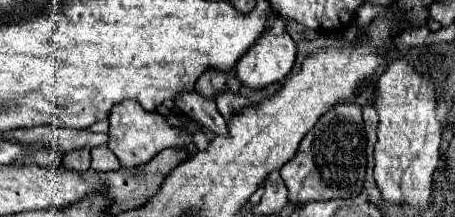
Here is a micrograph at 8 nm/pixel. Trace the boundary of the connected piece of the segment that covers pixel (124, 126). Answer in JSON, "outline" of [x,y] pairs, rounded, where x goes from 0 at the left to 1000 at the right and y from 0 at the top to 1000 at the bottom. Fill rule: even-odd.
{"outline":[[[277,465],[273,484],[255,484],[255,502],[246,502],[237,548],[242,548],[237,677],[264,733],[268,770],[303,770],[312,751],[325,751],[338,733],[338,714],[347,714],[356,687],[369,687],[369,677],[382,677],[382,687],[396,677],[413,714],[426,714],[435,696],[418,613],[369,576],[369,558],[352,521],[316,512],[299,465]]]}

